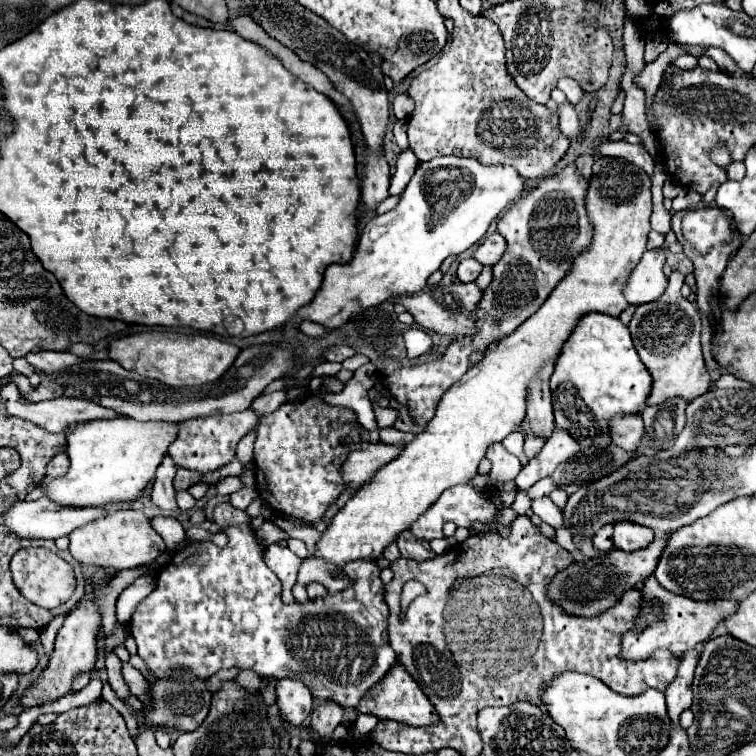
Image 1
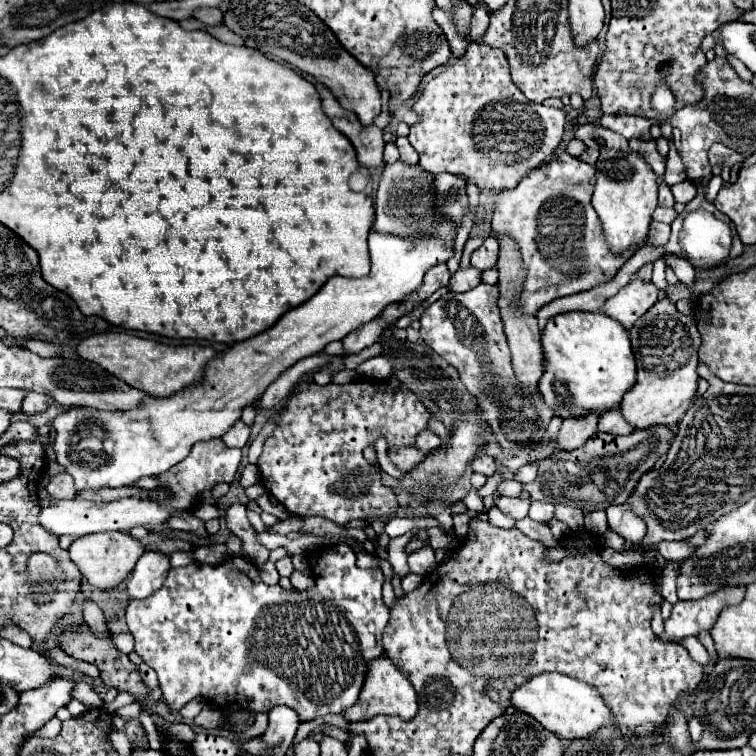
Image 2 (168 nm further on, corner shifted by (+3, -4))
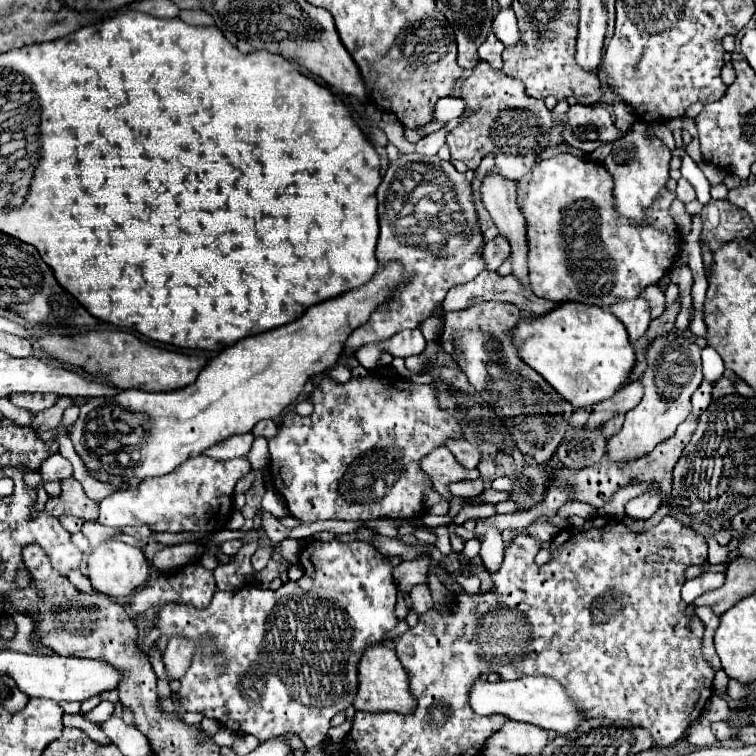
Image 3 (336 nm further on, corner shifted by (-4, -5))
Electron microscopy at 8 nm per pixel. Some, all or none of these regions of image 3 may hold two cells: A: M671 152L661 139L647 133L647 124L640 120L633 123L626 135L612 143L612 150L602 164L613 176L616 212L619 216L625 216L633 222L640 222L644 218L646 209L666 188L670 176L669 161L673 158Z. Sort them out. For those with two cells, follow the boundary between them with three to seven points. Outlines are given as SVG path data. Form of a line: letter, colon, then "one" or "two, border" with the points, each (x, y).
A: one

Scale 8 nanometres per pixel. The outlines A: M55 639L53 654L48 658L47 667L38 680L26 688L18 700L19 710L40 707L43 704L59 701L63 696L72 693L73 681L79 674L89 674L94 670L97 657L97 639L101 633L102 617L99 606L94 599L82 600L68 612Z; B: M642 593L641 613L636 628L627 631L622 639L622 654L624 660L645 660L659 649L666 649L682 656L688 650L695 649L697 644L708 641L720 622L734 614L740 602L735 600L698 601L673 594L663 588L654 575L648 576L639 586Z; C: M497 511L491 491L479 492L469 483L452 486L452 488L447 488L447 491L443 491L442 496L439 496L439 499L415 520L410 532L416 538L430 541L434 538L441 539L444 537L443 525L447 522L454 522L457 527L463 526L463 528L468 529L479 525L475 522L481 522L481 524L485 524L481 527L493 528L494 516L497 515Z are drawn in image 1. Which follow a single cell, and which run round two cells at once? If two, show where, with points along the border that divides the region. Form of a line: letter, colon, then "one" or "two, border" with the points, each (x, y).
A: one
B: one
C: one

